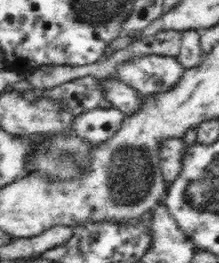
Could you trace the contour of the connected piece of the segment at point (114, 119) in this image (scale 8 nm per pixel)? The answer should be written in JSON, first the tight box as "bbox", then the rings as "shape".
{"bbox":[63,107,124,145],"shape":[[[114,107],[92,109],[76,116],[70,129],[65,130],[63,135],[76,135],[84,142],[96,145],[118,131],[124,115],[123,111]]]}

